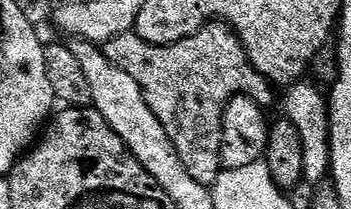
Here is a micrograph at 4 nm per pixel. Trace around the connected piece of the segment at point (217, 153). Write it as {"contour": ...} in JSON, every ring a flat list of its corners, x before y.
{"contour":[[209,23,198,28,197,33,174,45,157,46,147,43,136,33,130,31,112,37,104,42,107,59,117,64,143,91,151,111,163,123,167,135,173,140,173,146,181,156,183,167,195,179,195,183,212,186,223,171,221,160,221,124,229,98,234,95,258,95,271,89,271,83,249,62,244,43,236,32,225,23]]}

